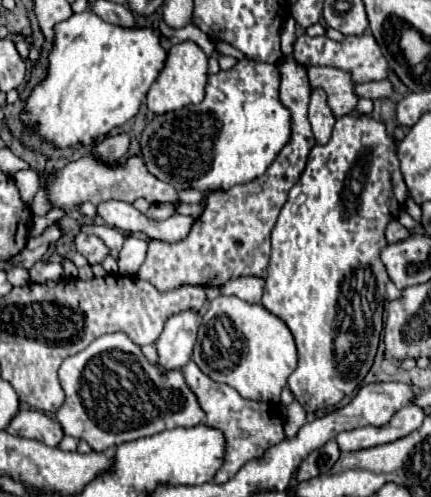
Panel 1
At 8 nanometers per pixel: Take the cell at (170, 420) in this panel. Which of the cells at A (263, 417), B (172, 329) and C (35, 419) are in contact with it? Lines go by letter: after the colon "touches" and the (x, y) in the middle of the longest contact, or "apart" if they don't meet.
A: touches (194, 395)
B: touches (166, 371)
C: touches (58, 425)

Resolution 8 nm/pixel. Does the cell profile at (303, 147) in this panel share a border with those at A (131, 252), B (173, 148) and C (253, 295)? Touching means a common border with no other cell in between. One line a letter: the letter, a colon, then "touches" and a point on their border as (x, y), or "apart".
A: touches (144, 260)
B: touches (279, 151)
C: touches (242, 276)

